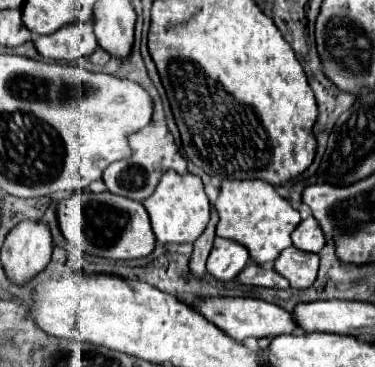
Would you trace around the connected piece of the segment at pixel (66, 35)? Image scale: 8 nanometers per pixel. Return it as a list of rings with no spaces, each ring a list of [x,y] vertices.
[[[72,23],[50,35],[36,37],[34,47],[44,59],[72,63],[82,57],[90,57],[98,49],[98,43],[92,23]]]

